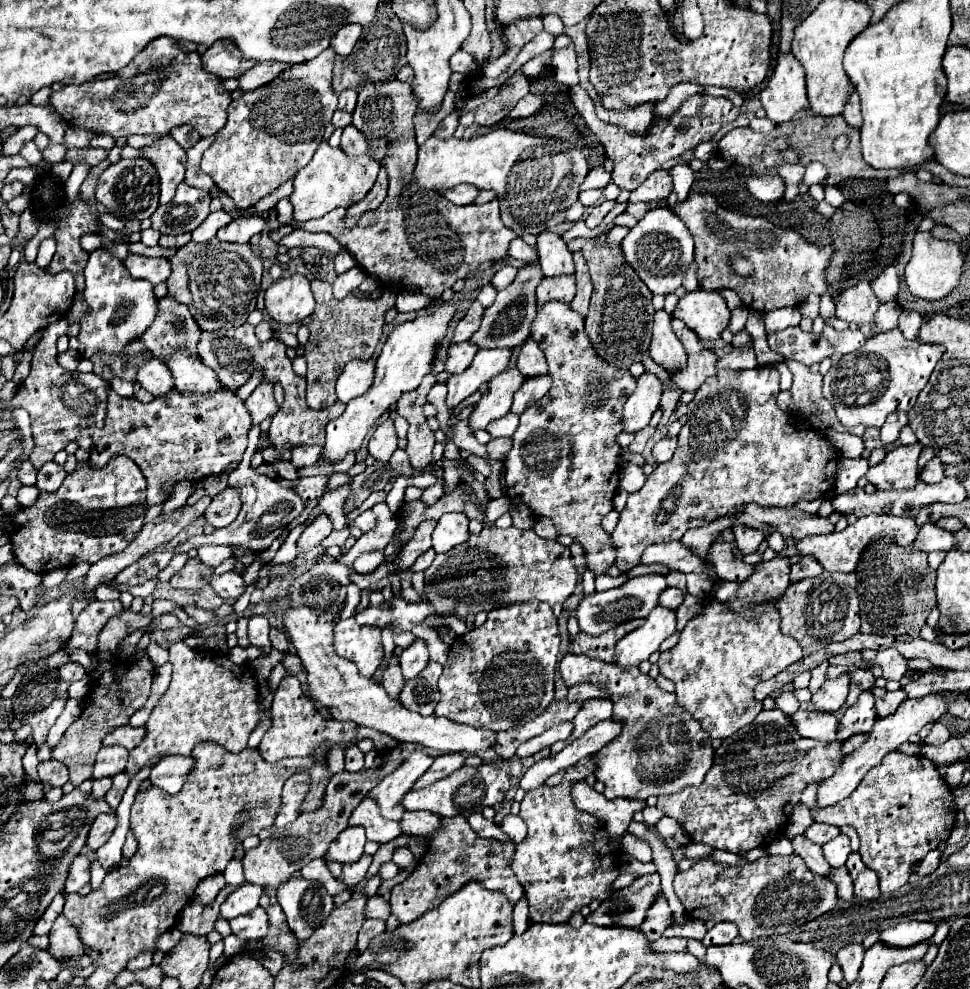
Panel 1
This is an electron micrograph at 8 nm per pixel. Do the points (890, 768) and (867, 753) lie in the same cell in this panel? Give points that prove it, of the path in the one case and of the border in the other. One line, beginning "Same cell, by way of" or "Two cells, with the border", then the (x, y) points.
Two cells, with the border (819, 783), (816, 806), (823, 808), (834, 805), (854, 792), (864, 779), (864, 776), (872, 771), (872, 768), (876, 768), (890, 752), (898, 749)

